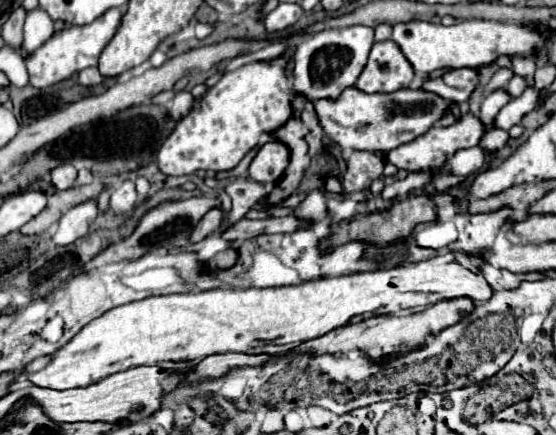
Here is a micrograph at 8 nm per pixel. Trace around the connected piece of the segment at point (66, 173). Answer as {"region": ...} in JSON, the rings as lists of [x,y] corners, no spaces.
{"region":[[[58,165],[58,167],[52,169],[52,173],[50,173],[52,183],[54,183],[54,187],[56,187],[58,191],[64,191],[64,189],[74,187],[76,175],[78,175],[78,171],[76,171],[72,165]]]}

